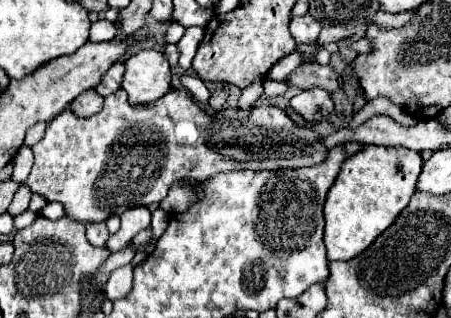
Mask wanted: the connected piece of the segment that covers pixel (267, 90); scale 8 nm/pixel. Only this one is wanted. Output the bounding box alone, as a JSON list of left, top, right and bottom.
[261,80,287,98]

